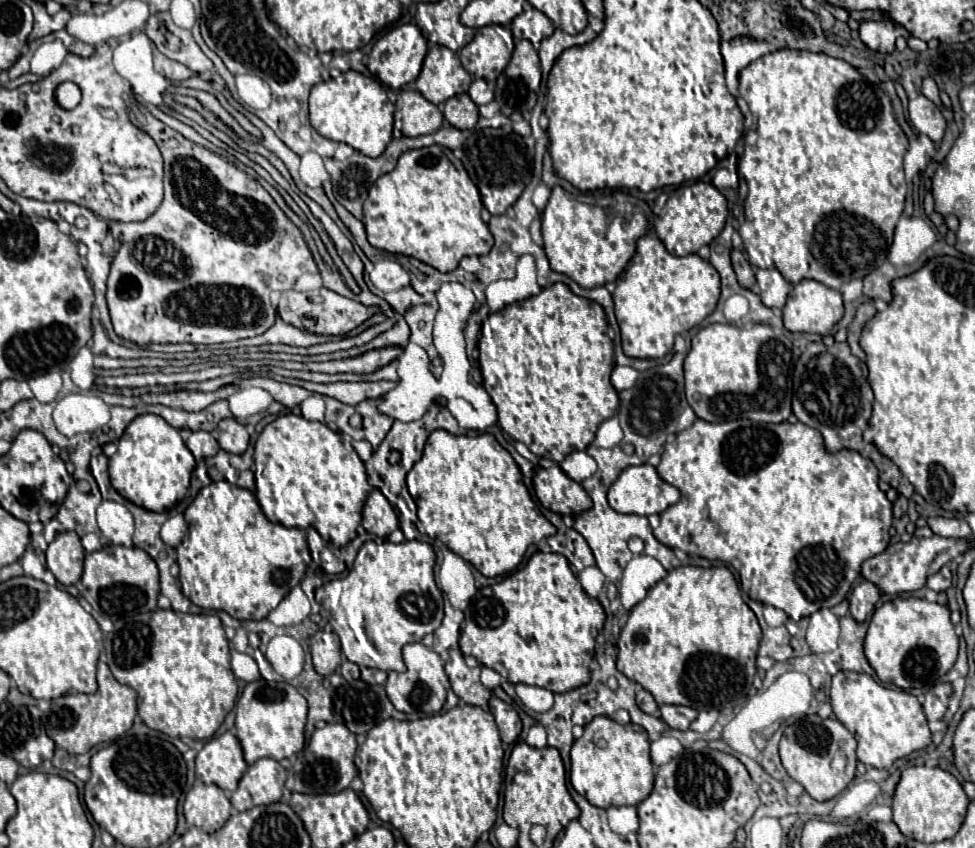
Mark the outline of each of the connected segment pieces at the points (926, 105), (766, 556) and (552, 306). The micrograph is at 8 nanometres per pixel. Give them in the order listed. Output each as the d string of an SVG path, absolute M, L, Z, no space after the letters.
M923 94L909 100L909 120L917 128L919 134L929 136L933 142L941 142L947 122L941 110Z
M695 420L695 424L691 428L679 432L673 442L665 444L665 452L661 456L661 464L657 466L657 474L665 482L679 488L681 500L677 504L669 506L665 512L661 512L661 524L657 530L653 530L655 538L661 544L665 544L669 548L679 548L687 554L697 554L697 556L703 556L709 560L731 562L733 568L741 576L743 592L747 592L746 594L751 600L771 604L779 610L783 610L793 622L799 622L801 618L807 618L821 608L837 606L849 594L851 586L859 578L863 560L877 556L889 544L889 528L891 528L893 514L891 514L891 502L885 496L885 492L881 492L877 486L877 482L879 482L877 466L869 458L863 458L855 450L829 452L825 448L821 432L815 428L809 428L801 422L795 422L795 424L789 424L789 422L761 424L761 422L753 422L753 420L731 420L731 422L711 424L705 420Z
M553 284L541 294L515 302L489 316L493 338L499 346L495 362L479 362L483 388L497 406L499 426L513 440L523 442L535 456L563 462L573 450L585 450L601 422L611 418L619 406L619 394L609 376L613 372L613 342L607 336L607 316L593 300L573 294L565 284Z

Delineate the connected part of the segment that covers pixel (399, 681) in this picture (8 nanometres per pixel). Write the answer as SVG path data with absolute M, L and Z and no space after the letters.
M421 642L407 644L403 648L403 660L407 672L389 672L385 682L387 696L391 704L405 714L435 714L445 704L447 691L450 688L449 679L445 673L445 662L437 652L425 648Z

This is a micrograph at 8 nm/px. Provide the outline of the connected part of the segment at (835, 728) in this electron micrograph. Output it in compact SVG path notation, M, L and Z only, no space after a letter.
M813 714L789 724L783 730L779 756L787 774L797 780L811 798L815 798L817 802L825 802L841 794L845 786L855 778L855 748L855 736L837 718L819 718L817 714Z

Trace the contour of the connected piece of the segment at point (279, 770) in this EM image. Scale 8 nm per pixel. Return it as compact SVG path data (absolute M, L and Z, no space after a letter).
M261 758L247 768L231 800L239 810L279 802L285 780L287 780L287 770L277 760Z

